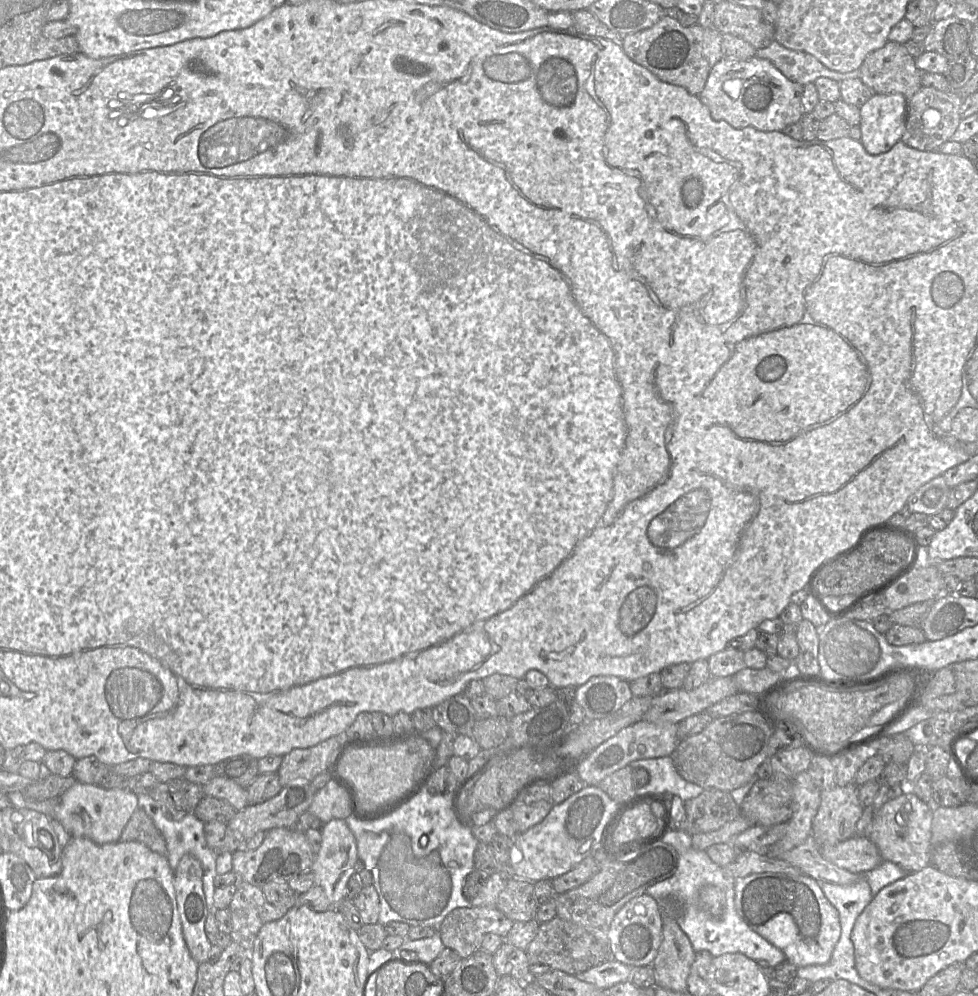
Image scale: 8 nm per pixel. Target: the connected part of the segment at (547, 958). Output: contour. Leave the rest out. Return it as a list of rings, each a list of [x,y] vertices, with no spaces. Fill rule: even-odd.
[[[557,915],[548,922],[540,924],[535,938],[525,950],[528,958],[530,979],[532,976],[550,970],[561,970],[570,975],[576,975],[601,963],[614,959],[610,941],[599,941],[581,925],[564,920]]]

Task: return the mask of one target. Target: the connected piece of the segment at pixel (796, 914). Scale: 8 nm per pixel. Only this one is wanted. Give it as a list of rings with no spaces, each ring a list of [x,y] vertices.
[[[758,873],[735,880],[735,909],[747,926],[780,949],[788,962],[795,967],[827,964],[840,938],[839,913],[825,897],[820,883],[805,875],[786,873]]]

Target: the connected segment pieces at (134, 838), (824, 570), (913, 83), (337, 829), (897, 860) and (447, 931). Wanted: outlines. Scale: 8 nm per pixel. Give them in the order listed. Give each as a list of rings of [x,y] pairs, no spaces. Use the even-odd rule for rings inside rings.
[[[139,807],[134,811],[124,827],[120,841],[138,842],[167,858],[167,845],[163,834],[146,812]]]
[[[879,530],[871,533],[851,555],[833,563],[824,561],[812,573],[815,573],[815,589],[825,595],[842,596],[846,594],[865,594],[884,587],[895,577],[912,565],[915,551],[912,542],[905,536]]]
[[[888,41],[884,47],[870,53],[859,68],[859,78],[876,94],[901,93],[907,99],[911,98],[921,87],[924,72],[915,65],[913,58],[904,44]]]
[[[333,819],[326,823],[322,831],[322,845],[315,855],[311,871],[314,874],[316,886],[326,893],[331,906],[337,906],[345,898],[345,889],[351,875],[357,872],[357,843],[354,834],[344,819]]]
[[[907,790],[899,797],[887,801],[875,812],[869,839],[876,845],[884,861],[894,863],[908,873],[918,872],[931,864],[934,807]]]
[[[470,906],[452,910],[438,934],[446,948],[464,959],[480,949],[484,935],[495,933],[505,938],[513,924],[496,906]]]

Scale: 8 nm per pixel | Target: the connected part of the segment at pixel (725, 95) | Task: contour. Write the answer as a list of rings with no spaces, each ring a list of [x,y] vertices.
[[[723,57],[711,69],[702,92],[700,101],[709,109],[716,121],[726,121],[732,127],[742,129],[753,127],[764,132],[782,131],[787,126],[797,123],[804,114],[801,105],[803,86],[786,78],[769,60],[752,57],[747,60]]]

